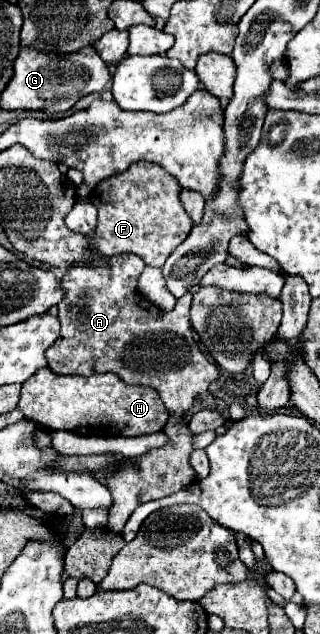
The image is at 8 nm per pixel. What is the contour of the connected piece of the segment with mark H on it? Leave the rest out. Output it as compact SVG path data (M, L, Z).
M40 368L32 378L22 384L18 408L28 420L38 422L46 430L66 430L76 434L96 434L96 436L142 436L160 432L168 420L168 410L164 408L160 396L152 388L128 386L116 374L96 374L96 376L58 376L50 368Z

